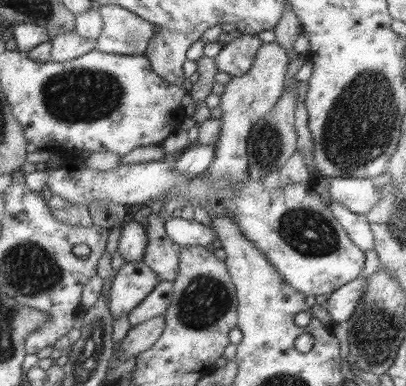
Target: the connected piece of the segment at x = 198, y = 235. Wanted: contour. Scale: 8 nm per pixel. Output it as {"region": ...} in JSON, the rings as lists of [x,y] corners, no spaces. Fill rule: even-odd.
{"region":[[[181,217],[166,220],[164,229],[170,241],[180,249],[188,246],[205,247],[212,243],[216,236],[213,228],[192,220],[182,220]]]}

